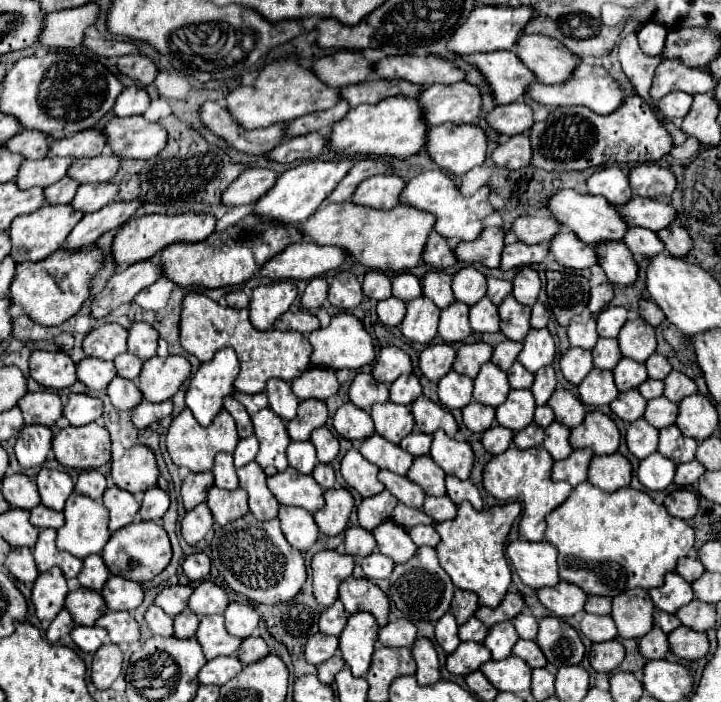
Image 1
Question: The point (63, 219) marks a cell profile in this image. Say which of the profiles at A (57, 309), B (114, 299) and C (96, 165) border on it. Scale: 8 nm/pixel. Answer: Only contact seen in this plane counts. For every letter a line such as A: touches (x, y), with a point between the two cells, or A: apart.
A: touches (43, 258)
B: apart
C: apart

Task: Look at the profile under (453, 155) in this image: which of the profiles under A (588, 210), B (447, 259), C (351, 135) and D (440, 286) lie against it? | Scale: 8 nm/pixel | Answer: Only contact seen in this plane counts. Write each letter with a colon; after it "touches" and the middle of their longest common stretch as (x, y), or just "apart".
A: apart
B: apart
C: touches (425, 138)
D: apart

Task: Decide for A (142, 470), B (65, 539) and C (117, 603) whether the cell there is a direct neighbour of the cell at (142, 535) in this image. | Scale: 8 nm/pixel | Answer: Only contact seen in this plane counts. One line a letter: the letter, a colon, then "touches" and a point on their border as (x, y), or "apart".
A: apart
B: touches (105, 544)
C: touches (126, 577)

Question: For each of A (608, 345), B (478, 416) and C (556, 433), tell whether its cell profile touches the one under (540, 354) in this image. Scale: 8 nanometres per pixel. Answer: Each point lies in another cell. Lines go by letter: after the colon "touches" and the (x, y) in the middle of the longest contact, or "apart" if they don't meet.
A: apart
B: apart
C: apart

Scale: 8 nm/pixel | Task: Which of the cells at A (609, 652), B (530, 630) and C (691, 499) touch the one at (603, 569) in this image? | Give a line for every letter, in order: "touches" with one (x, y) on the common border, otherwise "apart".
A: apart
B: apart
C: touches (674, 516)

